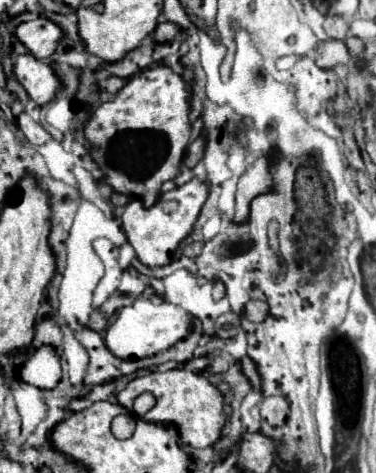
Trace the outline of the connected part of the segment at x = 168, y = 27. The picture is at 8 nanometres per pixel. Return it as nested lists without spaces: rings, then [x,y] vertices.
[[[161,22],[155,30],[155,40],[157,42],[167,42],[167,40],[173,40],[177,34],[181,32],[181,28],[173,22]]]

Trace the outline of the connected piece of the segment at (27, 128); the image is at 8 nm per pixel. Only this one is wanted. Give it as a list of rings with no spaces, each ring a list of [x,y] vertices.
[[[25,112],[17,118],[17,122],[19,122],[19,130],[27,142],[39,146],[39,144],[45,144],[51,140],[51,134],[39,122],[35,122],[31,116],[27,116]]]

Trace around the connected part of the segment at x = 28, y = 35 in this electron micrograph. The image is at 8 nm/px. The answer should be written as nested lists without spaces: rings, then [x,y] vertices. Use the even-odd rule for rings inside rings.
[[[41,16],[33,22],[19,24],[15,28],[15,38],[23,42],[35,58],[43,60],[57,50],[63,40],[63,30],[55,22]]]

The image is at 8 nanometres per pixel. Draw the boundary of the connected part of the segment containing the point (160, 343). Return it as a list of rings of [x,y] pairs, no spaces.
[[[137,298],[133,304],[119,310],[113,324],[107,328],[105,344],[111,350],[111,354],[115,354],[117,358],[123,358],[123,360],[147,358],[147,356],[155,356],[155,354],[171,348],[181,338],[187,338],[191,334],[191,330],[193,330],[191,318],[185,310],[181,310],[169,302],[153,304],[147,298]]]

